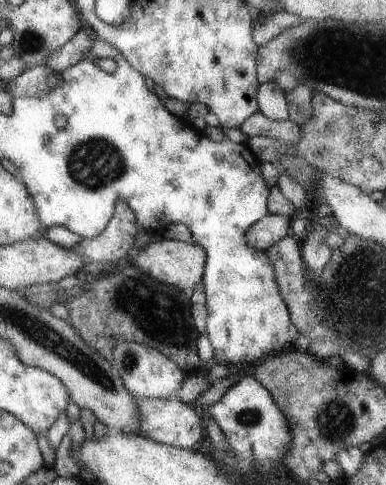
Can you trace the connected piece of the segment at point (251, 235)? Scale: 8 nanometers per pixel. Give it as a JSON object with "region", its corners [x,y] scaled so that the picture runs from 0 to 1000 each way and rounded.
{"region":[[[692,439],[668,454],[640,478],[637,497],[642,505],[689,518],[702,505],[723,499],[731,491],[756,482],[759,449],[733,443],[705,443]]]}

